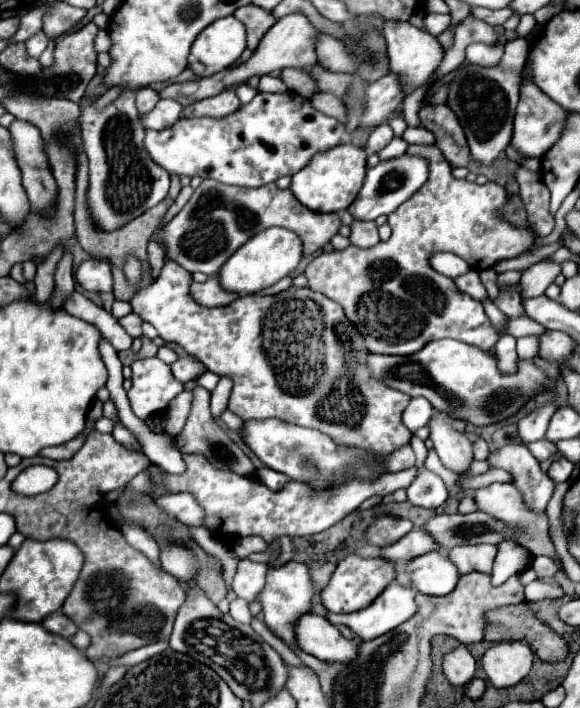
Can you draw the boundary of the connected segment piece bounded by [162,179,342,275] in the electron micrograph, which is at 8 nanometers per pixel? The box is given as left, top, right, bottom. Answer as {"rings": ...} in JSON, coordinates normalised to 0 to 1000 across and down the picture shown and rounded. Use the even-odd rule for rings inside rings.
{"rings":[[[352,253],[334,270],[331,284],[300,306],[279,329],[286,346],[286,363],[310,371],[321,383],[348,383],[355,388],[372,388],[390,366],[424,343],[438,329],[462,321],[490,321],[510,326],[524,340],[524,360],[552,355],[583,329],[590,312],[583,301],[545,301],[524,292],[500,267],[479,267],[472,258],[462,264],[428,267],[407,261],[372,258],[369,253]],[[372,326],[372,346],[369,346]]]}

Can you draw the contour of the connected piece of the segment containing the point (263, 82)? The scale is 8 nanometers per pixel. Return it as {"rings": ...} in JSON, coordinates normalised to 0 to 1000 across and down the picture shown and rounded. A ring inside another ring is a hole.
{"rings":[[[452,106],[448,109],[448,129],[493,129],[486,114],[469,106]]]}

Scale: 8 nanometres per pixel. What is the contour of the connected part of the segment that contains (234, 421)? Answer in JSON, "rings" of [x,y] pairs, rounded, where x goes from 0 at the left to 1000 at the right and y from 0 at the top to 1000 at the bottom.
{"rings":[[[386,581],[386,589],[379,589],[379,592],[393,600],[393,606],[400,606],[403,612],[414,614],[414,606],[417,606],[417,600],[421,600],[421,595],[417,595],[414,589],[407,589],[400,581]]]}

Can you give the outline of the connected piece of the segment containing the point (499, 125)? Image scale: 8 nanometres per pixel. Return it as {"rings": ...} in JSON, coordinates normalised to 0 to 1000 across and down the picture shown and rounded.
{"rings":[[[886,55],[869,64],[869,78],[859,92],[852,95],[828,95],[828,92],[797,92],[772,114],[772,140],[769,148],[786,160],[793,177],[800,177],[800,188],[814,213],[814,222],[824,233],[845,233],[862,213],[869,213],[883,194],[883,168],[890,154],[890,137],[897,123],[897,103],[903,97],[903,86],[910,81],[910,61],[907,55]]]}

